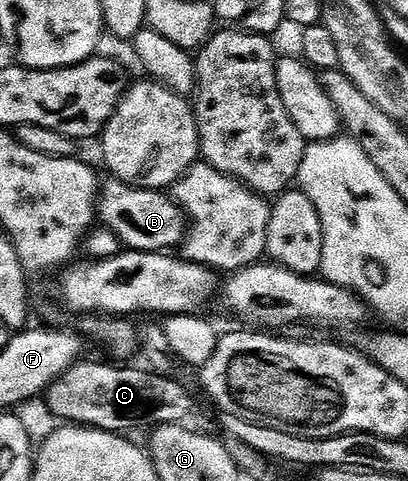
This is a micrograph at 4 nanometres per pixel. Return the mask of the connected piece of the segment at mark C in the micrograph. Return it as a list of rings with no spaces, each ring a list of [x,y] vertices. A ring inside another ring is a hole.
[[[82,360],[66,371],[46,391],[48,410],[64,424],[87,426],[123,435],[124,430],[140,426],[152,410],[156,426],[184,426],[197,432],[215,431],[216,422],[204,411],[204,406],[175,378],[163,378],[147,369],[127,370],[127,365],[106,366]]]

